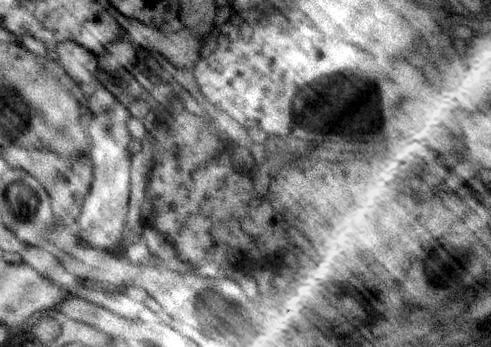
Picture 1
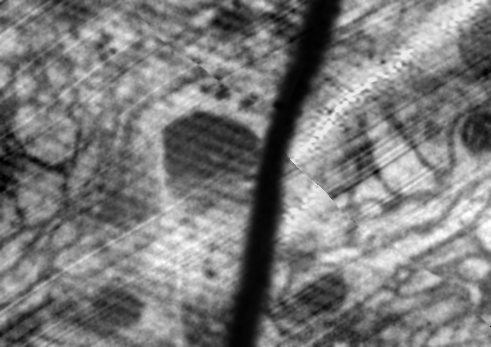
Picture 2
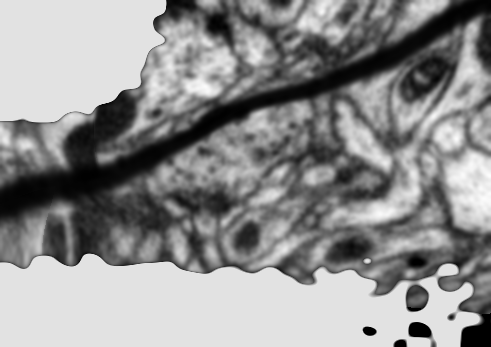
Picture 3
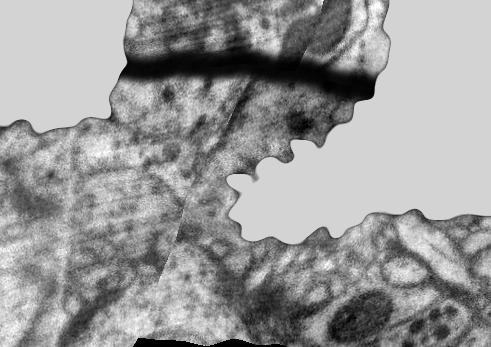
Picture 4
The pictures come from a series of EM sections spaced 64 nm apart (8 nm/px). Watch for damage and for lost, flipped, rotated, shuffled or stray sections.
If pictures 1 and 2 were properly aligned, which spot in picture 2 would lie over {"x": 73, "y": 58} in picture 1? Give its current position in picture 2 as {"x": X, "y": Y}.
{"x": 379, "y": 21}

